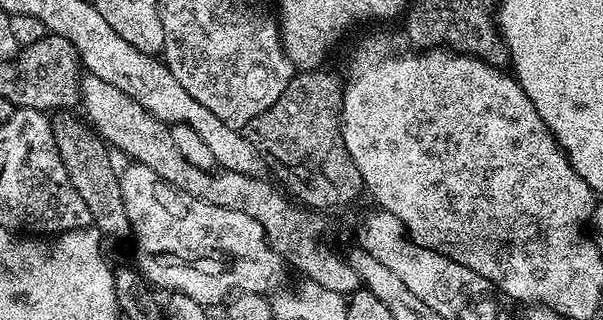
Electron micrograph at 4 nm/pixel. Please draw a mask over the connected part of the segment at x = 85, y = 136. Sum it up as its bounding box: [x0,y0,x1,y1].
[52,111,131,241]

